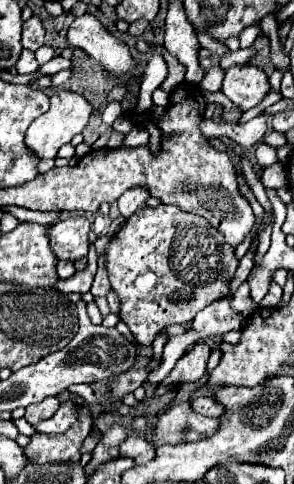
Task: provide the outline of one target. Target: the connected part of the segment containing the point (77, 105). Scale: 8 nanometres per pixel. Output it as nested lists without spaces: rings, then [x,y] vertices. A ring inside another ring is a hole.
[[[57,90],[53,94],[53,98],[51,98],[51,108],[43,116],[39,116],[37,120],[33,120],[33,124],[29,126],[27,136],[25,136],[25,144],[39,158],[55,158],[57,150],[63,144],[71,142],[71,138],[75,134],[83,132],[83,128],[87,126],[91,114],[93,114],[93,106],[91,106],[91,102],[85,96],[81,96],[81,94],[73,92],[73,90]]]

